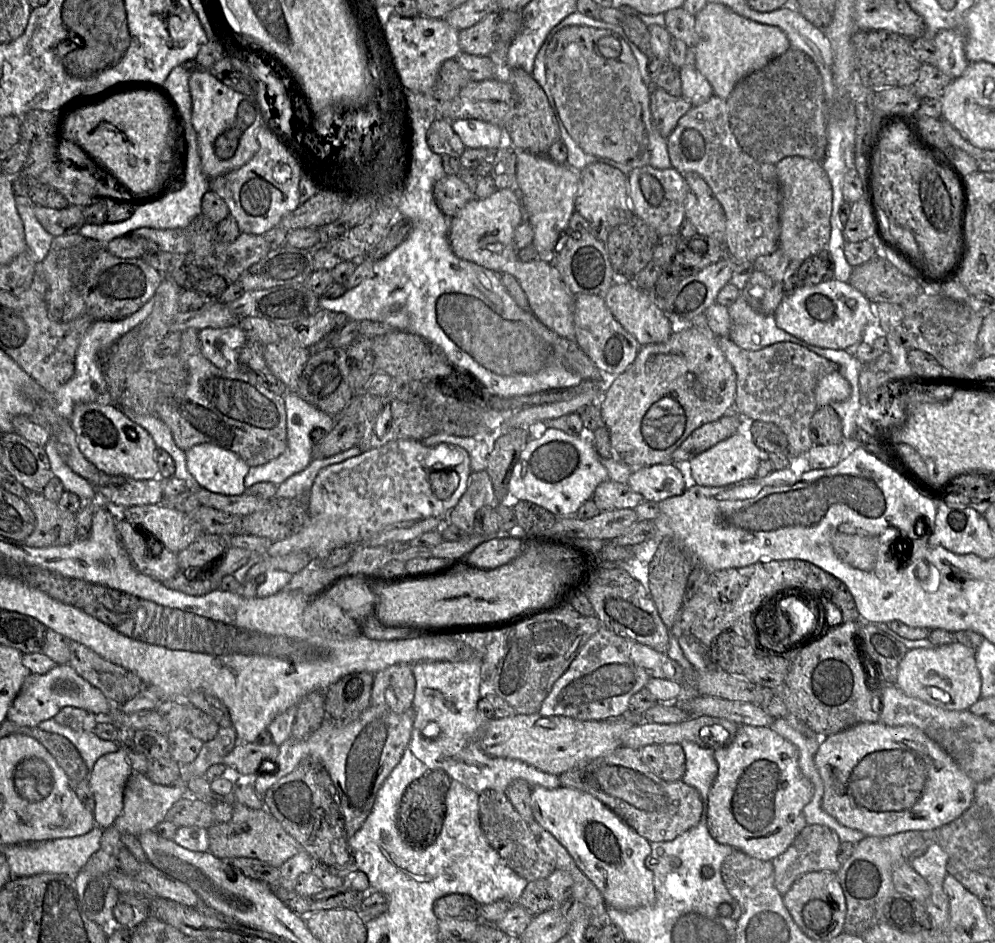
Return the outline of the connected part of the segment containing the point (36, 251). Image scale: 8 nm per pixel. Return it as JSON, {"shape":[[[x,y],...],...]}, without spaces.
{"shape":[[[16,196],[18,213],[23,221],[27,249],[33,255],[37,264],[47,256],[54,236],[51,235],[38,221],[32,201],[24,197]]]}

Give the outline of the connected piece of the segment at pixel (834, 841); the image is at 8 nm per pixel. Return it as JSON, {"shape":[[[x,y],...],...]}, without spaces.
{"shape":[[[806,825],[796,836],[792,844],[780,855],[771,860],[775,887],[783,896],[800,876],[820,870],[829,870],[836,872],[840,869],[842,863],[837,858],[837,852],[841,841],[835,831],[824,825]]]}

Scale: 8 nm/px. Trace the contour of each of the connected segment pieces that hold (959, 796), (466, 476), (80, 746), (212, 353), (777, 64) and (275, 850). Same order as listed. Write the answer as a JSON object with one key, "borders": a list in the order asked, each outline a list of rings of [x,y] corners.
{"borders":[[[[880,721],[860,723],[821,737],[815,765],[824,784],[823,810],[840,824],[865,836],[936,830],[962,815],[975,800],[976,783],[940,745],[913,725],[888,726]]],[[[399,439],[388,442],[383,446],[362,452],[357,456],[349,458],[341,463],[329,465],[319,471],[316,478],[314,479],[311,489],[309,490],[308,525],[305,526],[302,530],[300,530],[298,533],[286,539],[273,542],[265,555],[283,556],[294,551],[304,550],[309,553],[312,553],[313,562],[320,562],[334,549],[345,545],[355,545],[366,541],[368,538],[380,532],[388,525],[401,521],[427,518],[431,516],[445,517],[445,519],[447,519],[447,514],[457,505],[458,501],[466,491],[471,474],[472,471],[470,468],[470,457],[467,451],[453,444],[442,443],[434,446],[426,446],[418,440]]],[[[53,718],[40,722],[37,727],[43,731],[58,734],[71,741],[83,758],[89,774],[97,760],[118,750],[117,742],[101,740],[94,732],[78,732],[59,725]]],[[[238,326],[199,330],[202,354],[216,367],[239,371],[238,357],[247,337]]],[[[790,47],[763,68],[742,78],[726,100],[730,128],[741,148],[758,162],[776,165],[789,156],[801,156],[822,164],[828,146],[828,103],[822,76],[814,61]]],[[[234,799],[232,819],[215,823],[207,829],[209,852],[215,857],[227,860],[237,857],[258,859],[273,867],[280,868],[287,860],[298,854],[303,847],[288,834],[278,820],[265,808],[252,809]]]]}

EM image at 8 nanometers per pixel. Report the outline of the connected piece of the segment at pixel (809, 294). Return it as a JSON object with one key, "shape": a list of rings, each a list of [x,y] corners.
{"shape":[[[832,279],[815,286],[803,286],[785,294],[774,312],[778,328],[800,340],[821,348],[853,350],[876,330],[874,305],[849,282]]]}

